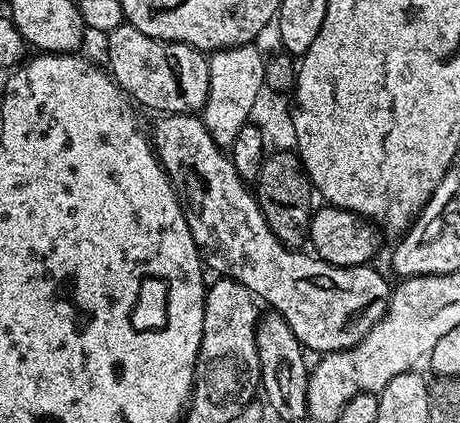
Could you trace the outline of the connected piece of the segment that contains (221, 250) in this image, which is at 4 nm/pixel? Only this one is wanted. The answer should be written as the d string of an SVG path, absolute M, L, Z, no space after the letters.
M170 113L155 119L156 126L150 129L152 148L174 187L176 198L180 200L186 215L186 227L190 227L190 235L198 247L201 262L211 272L213 269L216 275L231 277L233 281L242 283L253 297L265 306L268 304L269 310L280 313L303 347L314 348L325 354L357 345L370 331L370 327L381 321L388 309L390 284L387 279L378 270L372 269L371 264L338 267L321 261L311 252L287 249L274 235L274 231L270 231L256 202L255 192L241 179L238 171L234 171L231 156L211 138L210 131L199 116Z

